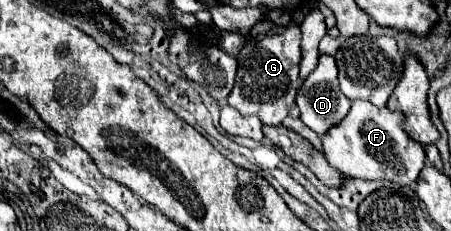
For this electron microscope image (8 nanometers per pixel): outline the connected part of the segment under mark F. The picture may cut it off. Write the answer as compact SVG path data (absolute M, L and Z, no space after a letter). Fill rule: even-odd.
M353 101L343 123L331 127L331 131L321 137L321 143L327 161L343 177L389 179L399 185L411 185L425 165L425 147L403 131L403 113L389 111L387 107L379 109L367 101Z

